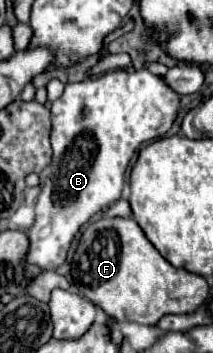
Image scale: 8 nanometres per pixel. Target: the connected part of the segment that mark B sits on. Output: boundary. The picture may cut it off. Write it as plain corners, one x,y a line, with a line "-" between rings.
146,68
114,70
94,80
66,84
64,94
52,102
50,110
52,112
50,140
54,156
52,162
42,172
44,188
36,204
36,222
28,232
30,238
30,252
26,258
28,262
38,264
42,270
56,270
60,264
64,264
66,252
78,228
86,224
96,212
106,210
120,198
126,168
138,146
144,142
152,142
170,130
178,114
178,102
180,96
174,90
168,90
168,86
164,86
164,80
160,76
150,74

